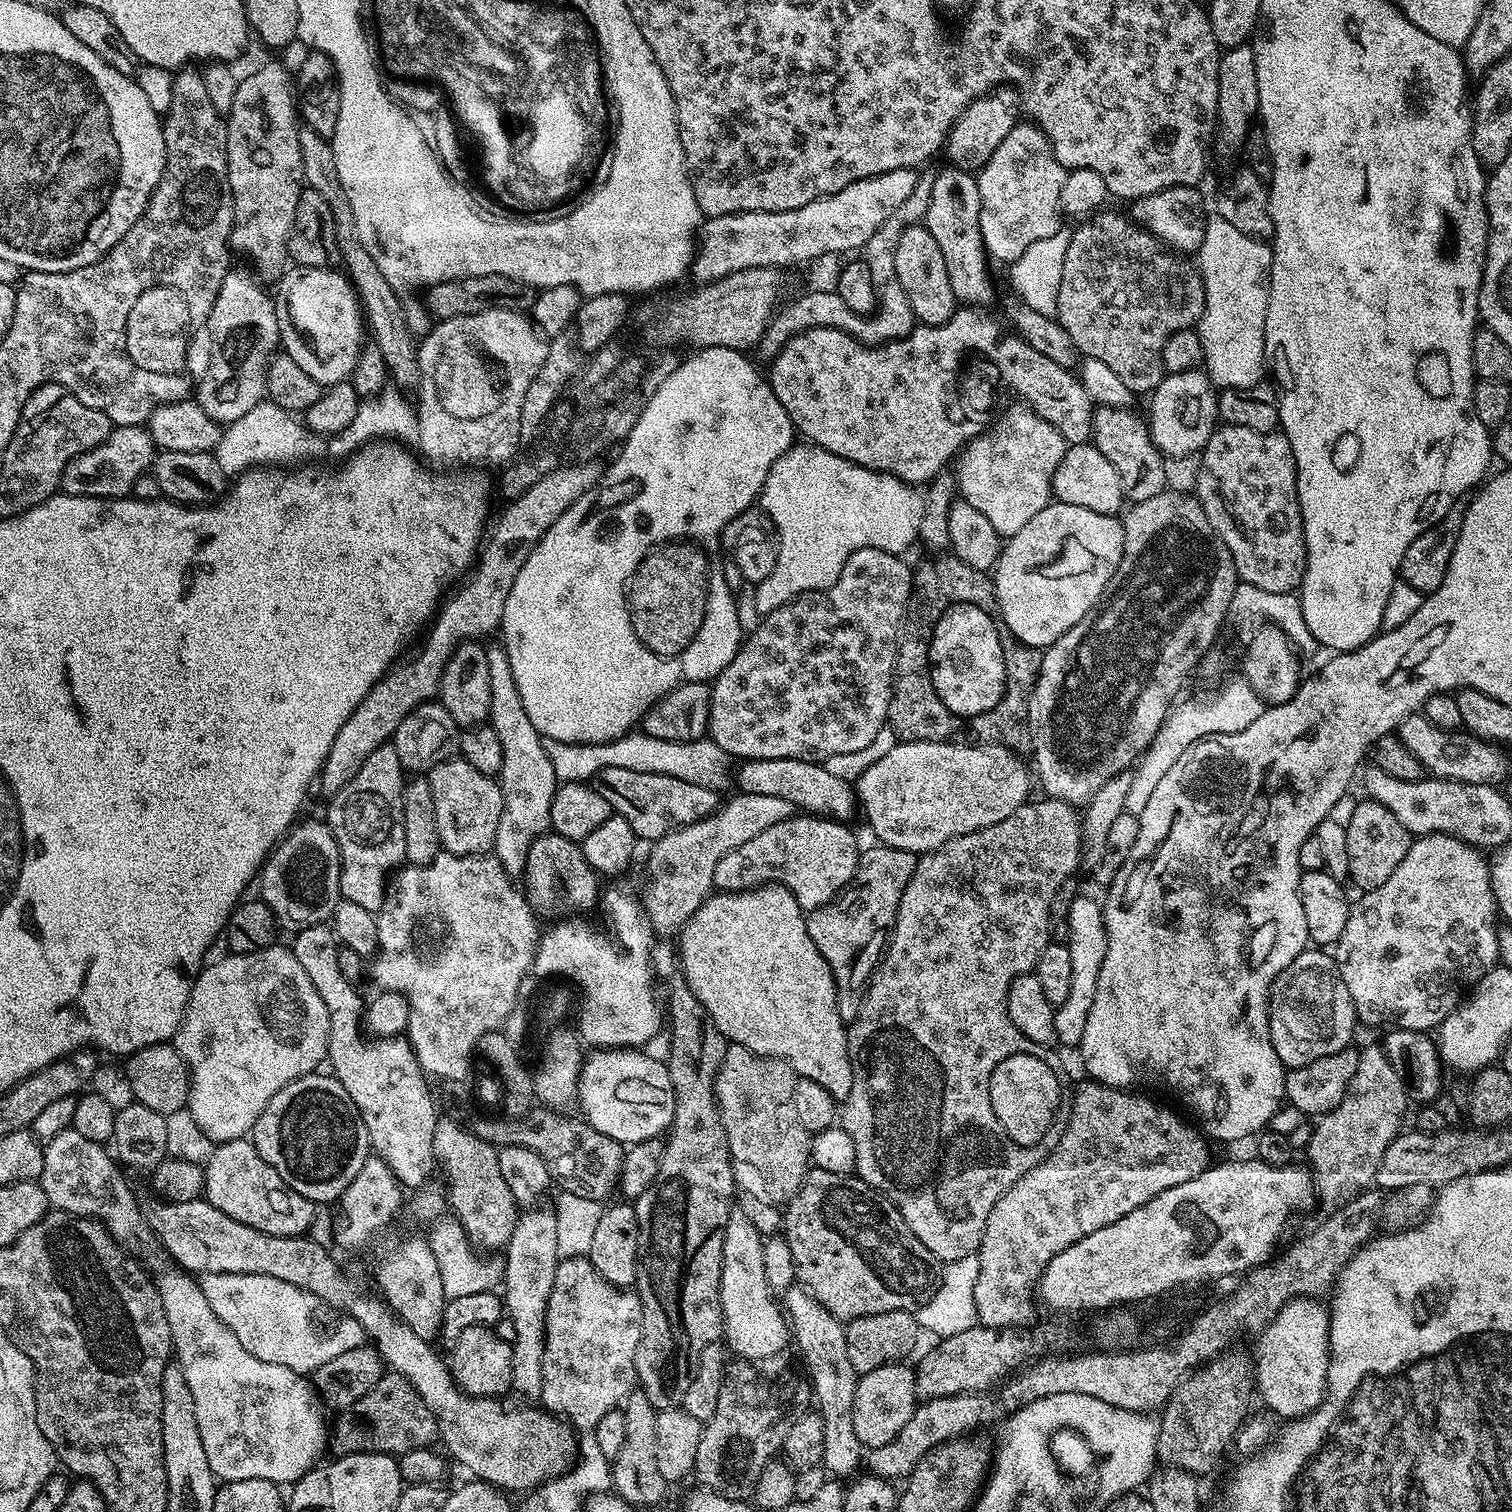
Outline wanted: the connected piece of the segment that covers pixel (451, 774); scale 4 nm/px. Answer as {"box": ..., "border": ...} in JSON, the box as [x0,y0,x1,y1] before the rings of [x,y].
{"box":[426,758,504,856],"border":[[[459,758],[443,760],[427,773],[426,779],[434,794],[434,814],[438,818],[441,849],[456,856],[491,853],[496,847],[498,818],[502,818],[504,809],[504,795],[499,783]]]}

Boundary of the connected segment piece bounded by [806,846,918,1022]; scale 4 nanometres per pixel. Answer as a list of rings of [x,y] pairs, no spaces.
[[[865,847],[861,851],[856,873],[834,906],[815,908],[806,916],[810,938],[814,938],[814,946],[818,946],[832,971],[836,983],[836,1003],[840,1005],[840,1016],[845,1022],[856,1019],[866,985],[885,951],[886,937],[896,925],[900,899],[914,874],[918,859],[915,852],[875,847]]]

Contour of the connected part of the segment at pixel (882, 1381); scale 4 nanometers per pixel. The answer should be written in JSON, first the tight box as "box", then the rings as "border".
{"box":[852,1362,918,1449],"border":[[[897,1362],[878,1366],[878,1370],[870,1370],[857,1379],[852,1417],[854,1418],[854,1434],[865,1449],[886,1446],[890,1441],[895,1440],[896,1435],[902,1430],[902,1426],[906,1426],[906,1422],[910,1422],[910,1418],[916,1413],[918,1407],[916,1373],[911,1367],[907,1368],[906,1365],[907,1363]]]}

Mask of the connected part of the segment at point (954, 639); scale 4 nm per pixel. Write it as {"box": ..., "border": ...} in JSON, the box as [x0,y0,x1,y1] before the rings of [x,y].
{"box":[927,605,1005,718],"border":[[[976,605],[948,607],[934,626],[927,667],[938,698],[957,718],[971,718],[997,706],[1003,698],[1005,677],[999,627],[993,613]]]}

